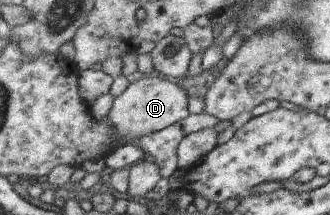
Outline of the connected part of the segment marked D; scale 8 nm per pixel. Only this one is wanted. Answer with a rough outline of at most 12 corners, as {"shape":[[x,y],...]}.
{"shape":[[162,74],[131,84],[111,123],[121,141],[179,124],[189,114],[183,85]]}

